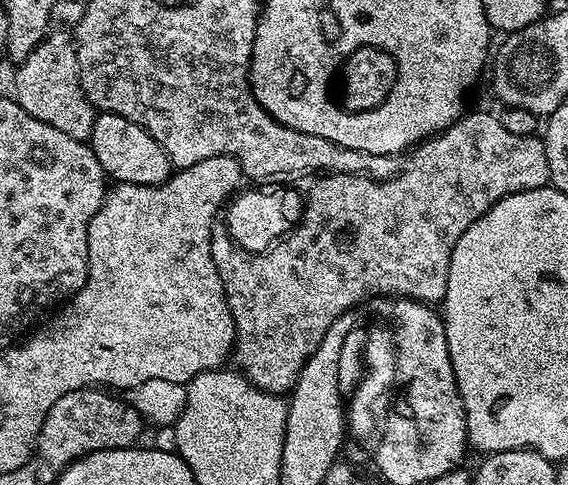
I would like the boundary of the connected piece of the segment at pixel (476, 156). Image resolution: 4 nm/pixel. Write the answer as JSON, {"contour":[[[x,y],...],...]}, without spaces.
{"contour":[[[472,112],[455,120],[450,127],[443,132],[423,141],[424,153],[413,162],[412,165],[391,176],[388,180],[374,180],[369,176],[351,172],[329,172],[315,177],[316,180],[308,188],[308,197],[304,200],[304,217],[296,229],[289,231],[283,238],[276,240],[267,251],[260,252],[260,260],[252,262],[252,276],[248,276],[248,288],[234,290],[232,292],[232,303],[228,305],[232,321],[236,327],[236,343],[234,345],[235,367],[246,377],[249,384],[261,388],[264,392],[275,392],[277,394],[291,393],[296,387],[296,379],[304,368],[304,363],[318,350],[322,338],[330,330],[330,326],[341,319],[351,308],[359,306],[363,300],[369,302],[377,298],[403,298],[405,300],[421,300],[424,304],[439,305],[446,294],[446,286],[450,278],[450,258],[454,254],[454,246],[458,246],[458,238],[470,230],[470,226],[482,214],[486,214],[502,198],[510,194],[518,194],[527,188],[543,188],[549,183],[550,162],[546,162],[546,146],[539,135],[523,136],[522,134],[510,134],[506,126],[502,126],[499,115],[491,116],[488,112]]]}

